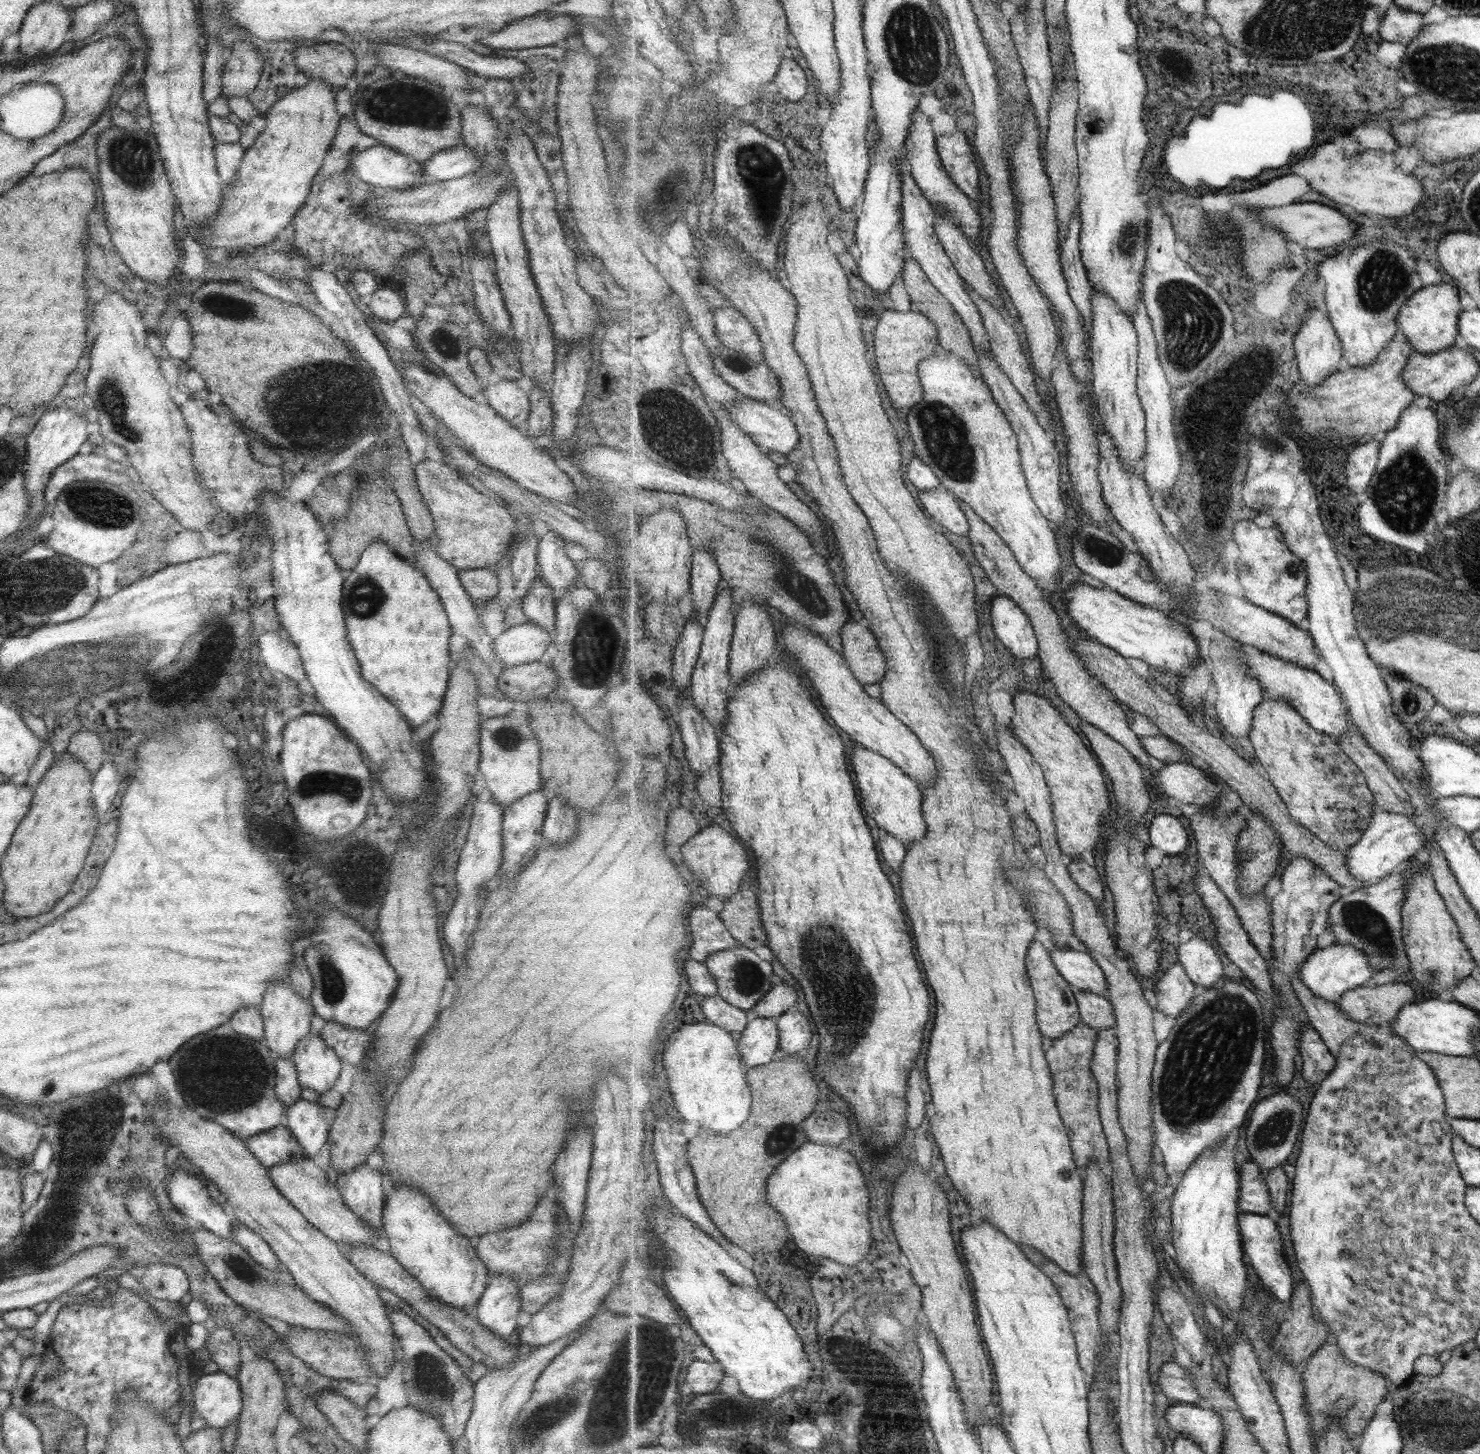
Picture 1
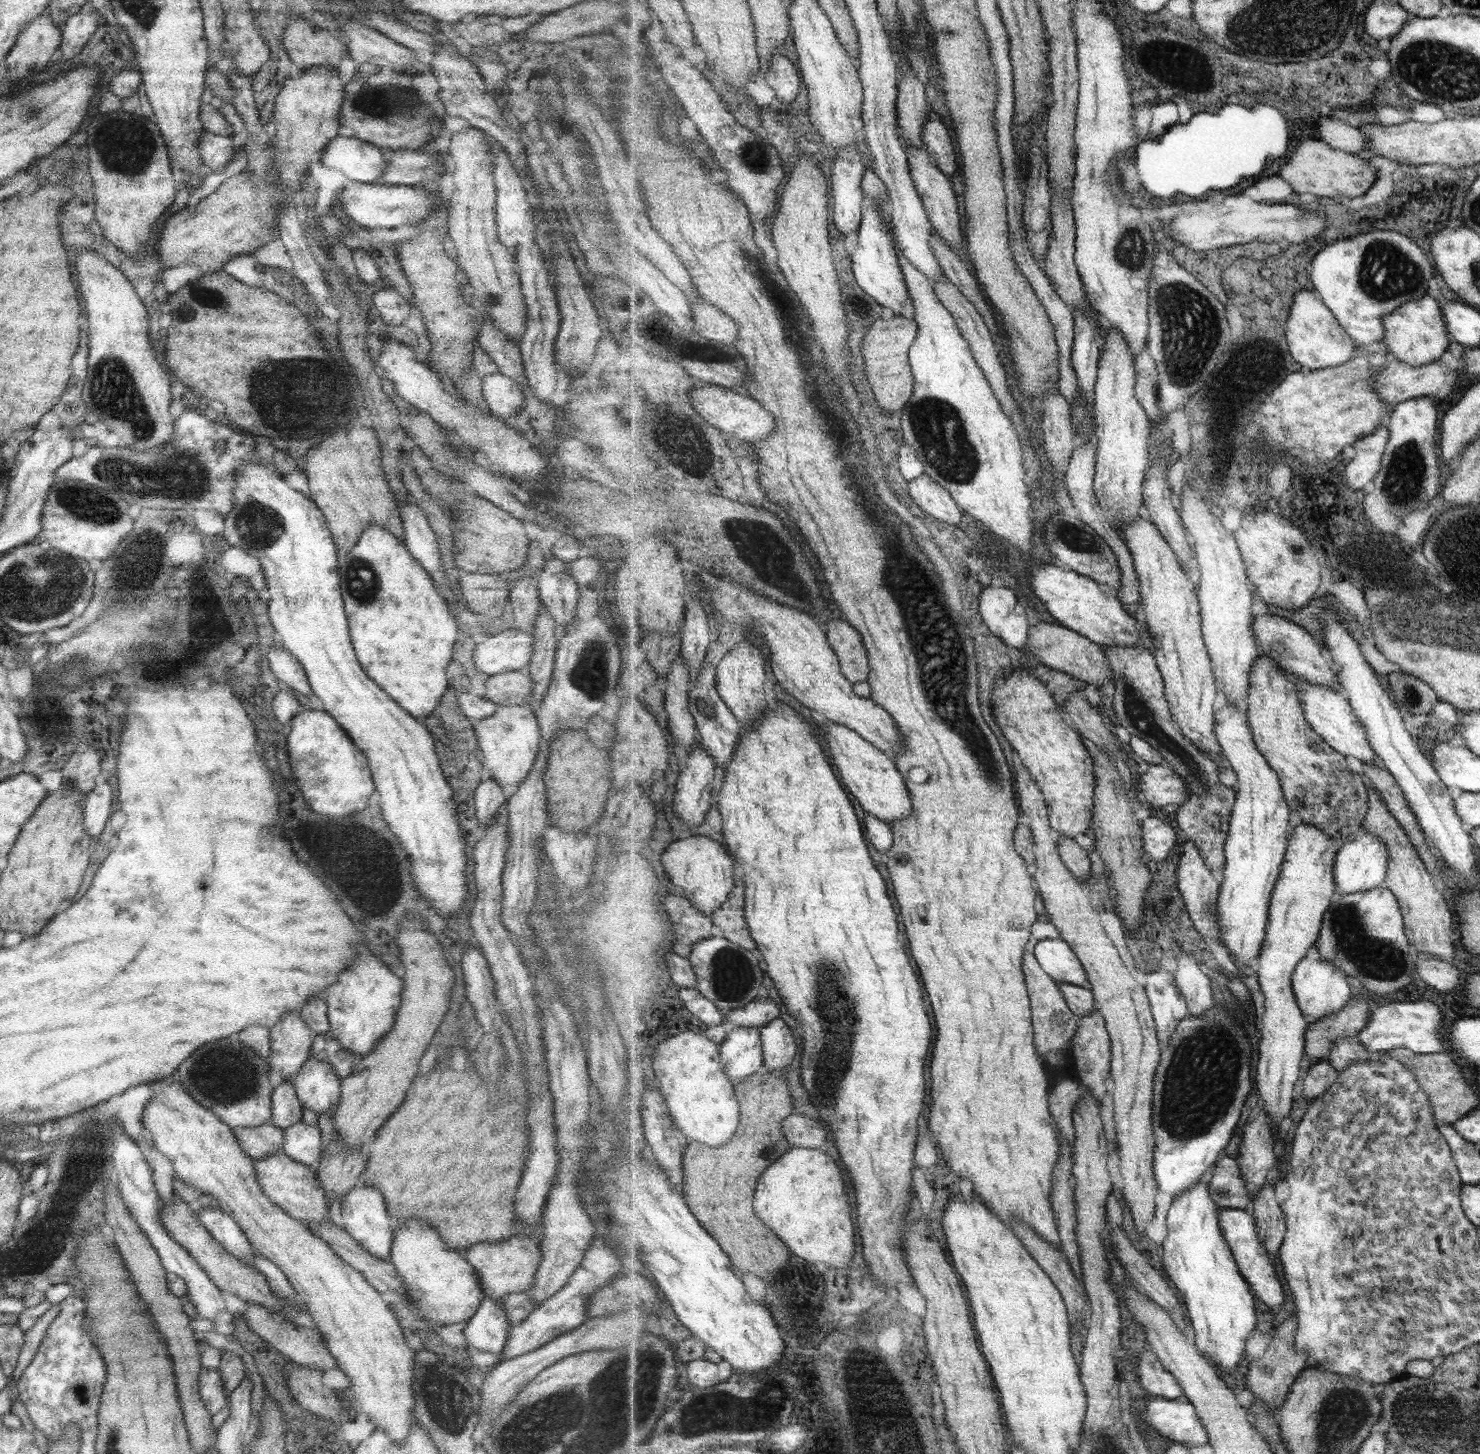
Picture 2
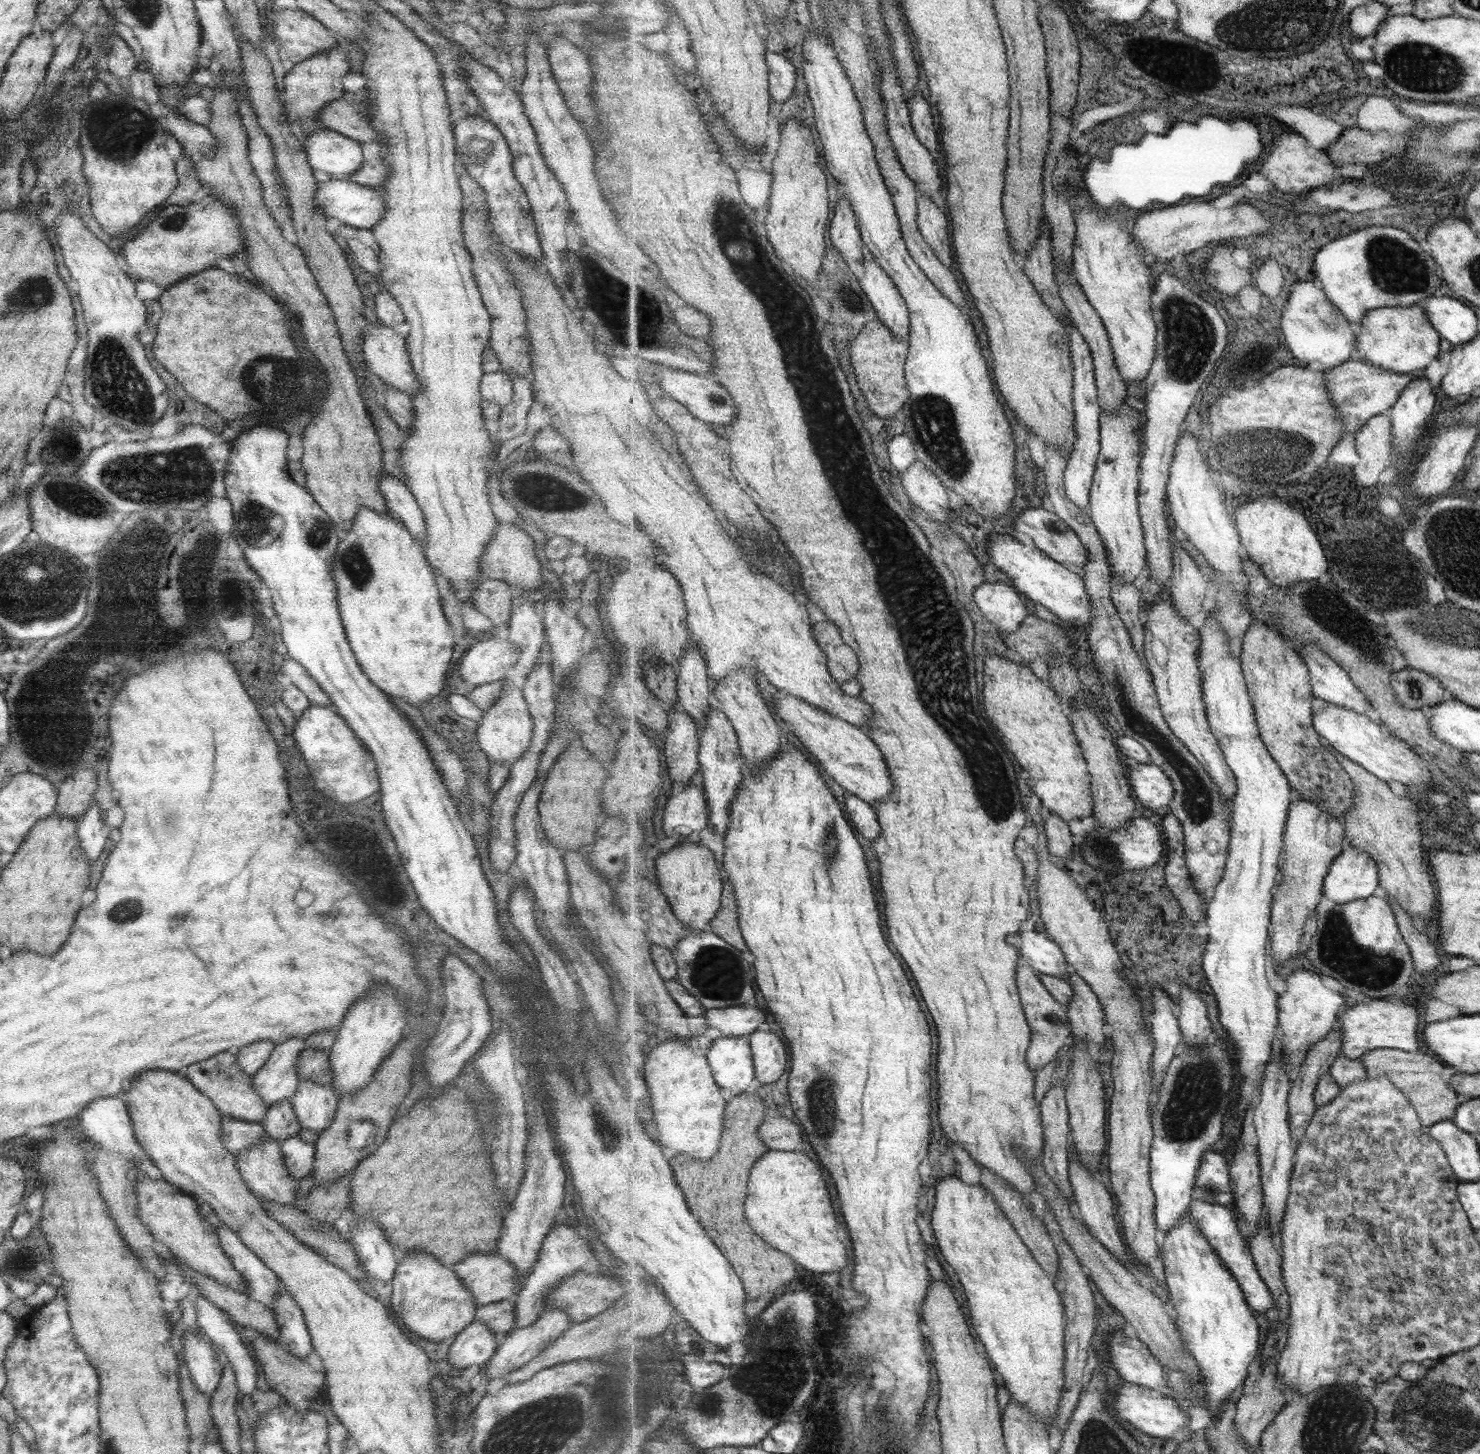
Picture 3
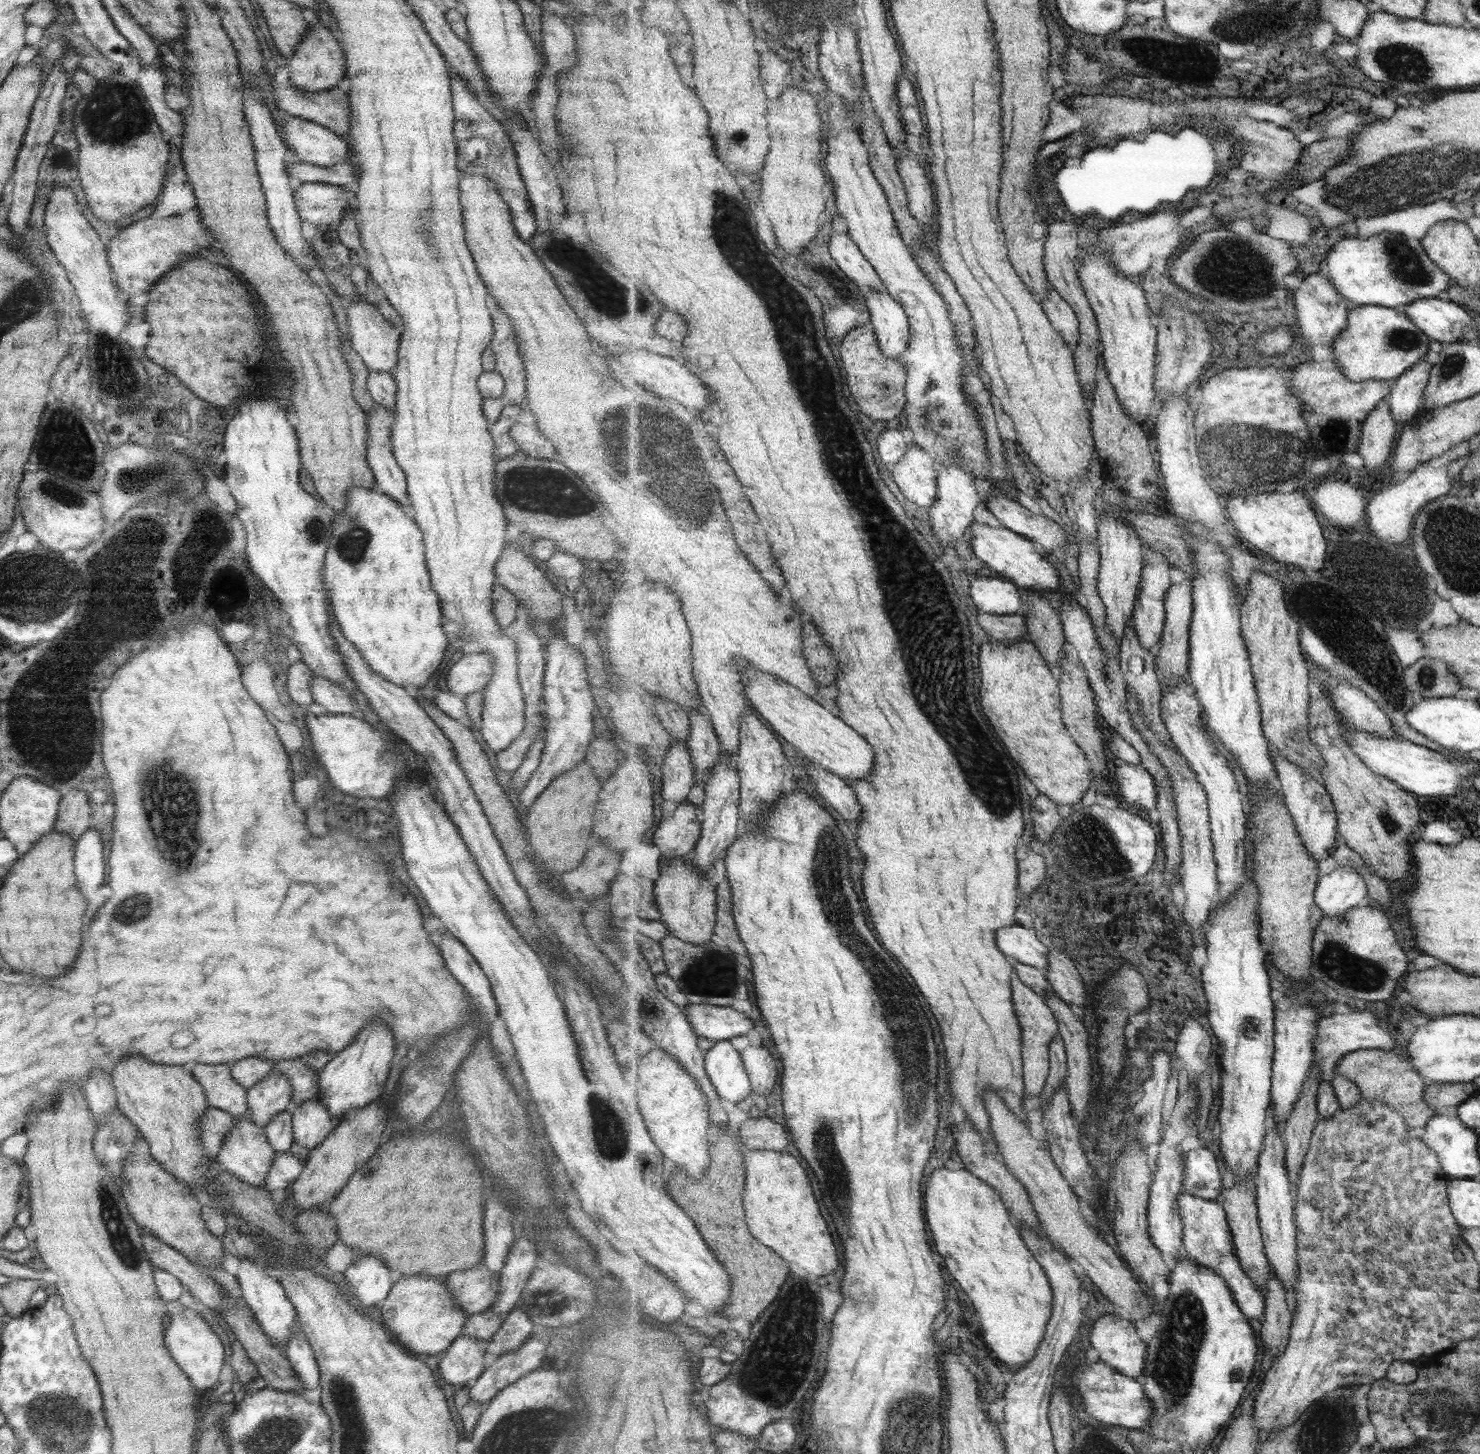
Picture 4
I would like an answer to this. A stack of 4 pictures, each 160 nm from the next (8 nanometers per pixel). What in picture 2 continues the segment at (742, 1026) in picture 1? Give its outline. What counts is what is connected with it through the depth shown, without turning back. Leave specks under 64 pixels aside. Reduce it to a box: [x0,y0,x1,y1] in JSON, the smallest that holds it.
[678,987,727,1025]

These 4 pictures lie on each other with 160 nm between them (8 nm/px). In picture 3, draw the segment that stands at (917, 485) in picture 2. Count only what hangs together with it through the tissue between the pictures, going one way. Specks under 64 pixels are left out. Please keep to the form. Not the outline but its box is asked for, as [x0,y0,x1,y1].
[900,461,951,519]

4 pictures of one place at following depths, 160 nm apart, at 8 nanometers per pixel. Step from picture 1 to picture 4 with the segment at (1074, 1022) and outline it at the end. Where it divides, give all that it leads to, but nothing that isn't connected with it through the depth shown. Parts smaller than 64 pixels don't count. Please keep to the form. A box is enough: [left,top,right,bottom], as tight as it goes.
[1012,977,1060,1097]

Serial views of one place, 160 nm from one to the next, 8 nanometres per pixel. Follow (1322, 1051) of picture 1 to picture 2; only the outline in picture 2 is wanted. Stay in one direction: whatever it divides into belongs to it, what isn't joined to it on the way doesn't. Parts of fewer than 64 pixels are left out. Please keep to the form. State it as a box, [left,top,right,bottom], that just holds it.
[1302,1058,1340,1101]

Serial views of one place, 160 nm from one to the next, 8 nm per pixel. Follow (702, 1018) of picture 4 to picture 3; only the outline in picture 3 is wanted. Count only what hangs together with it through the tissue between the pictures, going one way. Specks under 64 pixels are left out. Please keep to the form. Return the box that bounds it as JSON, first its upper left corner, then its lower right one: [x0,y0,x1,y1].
[704,1006,765,1037]

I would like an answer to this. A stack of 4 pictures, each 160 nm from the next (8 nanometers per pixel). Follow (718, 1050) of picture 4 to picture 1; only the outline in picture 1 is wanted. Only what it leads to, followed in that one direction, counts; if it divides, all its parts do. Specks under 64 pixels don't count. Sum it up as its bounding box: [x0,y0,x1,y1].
[738,1017,780,1067]

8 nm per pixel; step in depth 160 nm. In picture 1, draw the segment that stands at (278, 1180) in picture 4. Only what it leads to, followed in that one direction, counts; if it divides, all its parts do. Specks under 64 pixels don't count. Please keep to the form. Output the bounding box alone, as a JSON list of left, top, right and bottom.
[283,1098,329,1159]

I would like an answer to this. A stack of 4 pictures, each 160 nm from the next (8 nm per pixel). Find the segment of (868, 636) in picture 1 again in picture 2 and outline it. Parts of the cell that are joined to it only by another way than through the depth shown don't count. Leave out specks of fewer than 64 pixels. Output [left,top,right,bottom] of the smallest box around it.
[826,620,871,682]

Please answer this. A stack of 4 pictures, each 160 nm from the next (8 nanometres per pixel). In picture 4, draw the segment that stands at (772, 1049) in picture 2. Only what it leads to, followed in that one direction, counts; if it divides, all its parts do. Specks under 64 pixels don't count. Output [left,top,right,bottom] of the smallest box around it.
[742,1045,782,1097]

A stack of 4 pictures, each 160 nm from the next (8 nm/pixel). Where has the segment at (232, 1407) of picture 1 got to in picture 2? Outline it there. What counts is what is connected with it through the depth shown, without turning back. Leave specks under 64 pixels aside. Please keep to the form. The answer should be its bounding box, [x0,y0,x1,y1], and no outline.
[198,1368,227,1416]

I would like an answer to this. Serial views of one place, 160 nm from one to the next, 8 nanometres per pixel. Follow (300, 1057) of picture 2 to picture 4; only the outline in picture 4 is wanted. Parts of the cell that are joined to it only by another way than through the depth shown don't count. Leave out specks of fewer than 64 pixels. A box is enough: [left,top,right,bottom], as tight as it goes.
[246,1072,291,1127]

